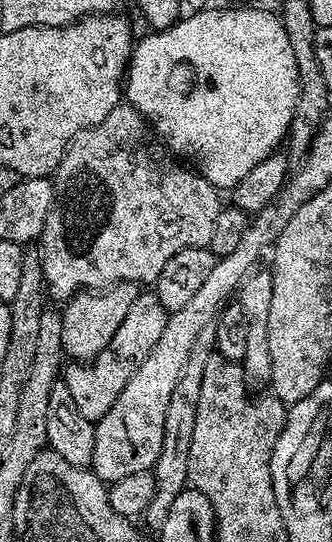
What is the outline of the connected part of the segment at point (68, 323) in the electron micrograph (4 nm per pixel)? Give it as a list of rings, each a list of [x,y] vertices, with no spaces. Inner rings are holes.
[[[122,281],[98,292],[75,293],[61,310],[63,354],[78,363],[93,361],[112,341],[112,335],[116,335],[120,323],[124,323],[124,315],[128,315],[128,307],[136,303],[139,292],[139,286],[135,282]]]

